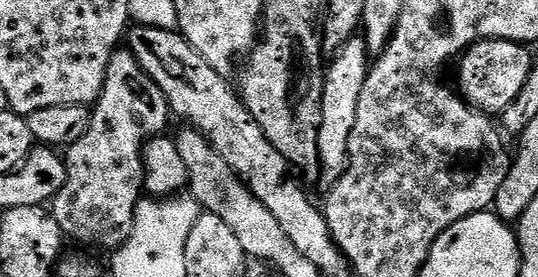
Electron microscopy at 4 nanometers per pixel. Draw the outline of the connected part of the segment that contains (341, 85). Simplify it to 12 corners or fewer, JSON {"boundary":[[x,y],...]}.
{"boundary":[[363,36],[349,39],[324,74],[318,181],[348,170],[350,135],[368,78]]}

